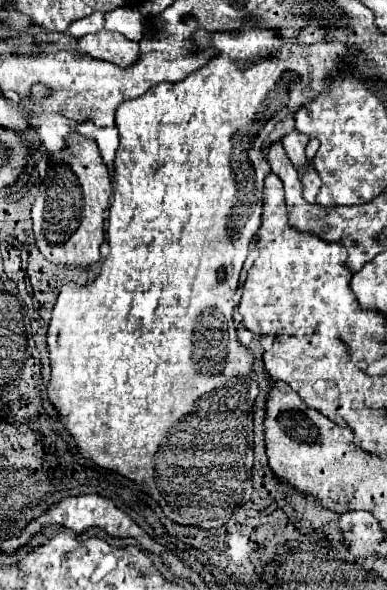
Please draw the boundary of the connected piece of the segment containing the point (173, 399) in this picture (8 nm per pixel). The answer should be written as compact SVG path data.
M245 17L241 21L241 27L235 29L235 31L207 31L203 27L199 27L193 37L191 37L191 43L201 51L201 49L207 49L207 47L213 47L217 53L209 59L207 65L203 65L201 69L193 71L191 75L187 75L183 81L177 81L177 83L159 83L155 87L151 87L147 93L143 93L141 97L135 97L135 99L129 99L129 101L123 101L119 107L117 107L117 113L115 113L115 125L119 129L119 139L121 139L121 145L117 149L117 155L115 155L115 161L113 161L113 203L109 207L109 225L107 225L107 233L109 233L109 255L103 259L101 263L101 271L99 275L93 279L93 281L87 281L85 285L77 285L73 281L65 283L59 291L59 297L55 301L55 307L53 307L53 317L51 317L51 323L49 323L49 331L47 331L47 343L49 343L49 349L51 349L51 381L49 381L49 401L57 407L59 415L63 417L63 423L67 427L67 431L77 439L77 445L81 449L81 453L85 457L89 457L91 461L95 461L97 465L105 467L105 469L111 469L111 471L119 471L121 475L133 479L145 493L149 493L159 505L161 509L165 511L165 515L171 515L177 519L177 523L183 523L183 525L193 525L193 527L221 527L225 525L235 509L239 509L249 497L251 497L251 441L253 441L253 403L259 395L259 383L257 383L257 373L253 369L253 363L255 363L255 355L249 347L241 345L239 337L237 337L237 325L235 325L235 319L233 319L233 309L235 309L235 301L233 301L233 295L237 291L237 285L239 285L239 273L243 269L243 263L247 259L247 247L253 239L253 235L257 233L259 225L261 225L261 217L263 217L263 181L265 177L271 173L269 169L269 163L267 163L267 149L275 143L275 141L281 141L285 135L289 135L291 131L295 131L295 119L293 119L293 113L299 109L299 107L305 107L307 103L315 101L321 93L327 93L331 89L331 83L333 79L337 79L345 67L349 67L349 59L357 57L359 51L355 47L347 47L345 43L339 43L339 41L319 41L315 45L305 45L305 43L291 43L287 39L283 39L275 29L267 29L267 27L261 27L259 21L255 17Z

